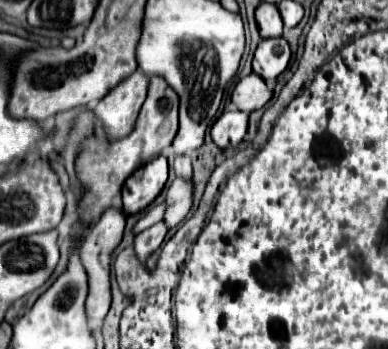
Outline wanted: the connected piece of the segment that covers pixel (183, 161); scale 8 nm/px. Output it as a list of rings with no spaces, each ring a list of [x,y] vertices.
[[[175,156],[175,174],[177,176],[191,176],[191,158],[189,156]]]

